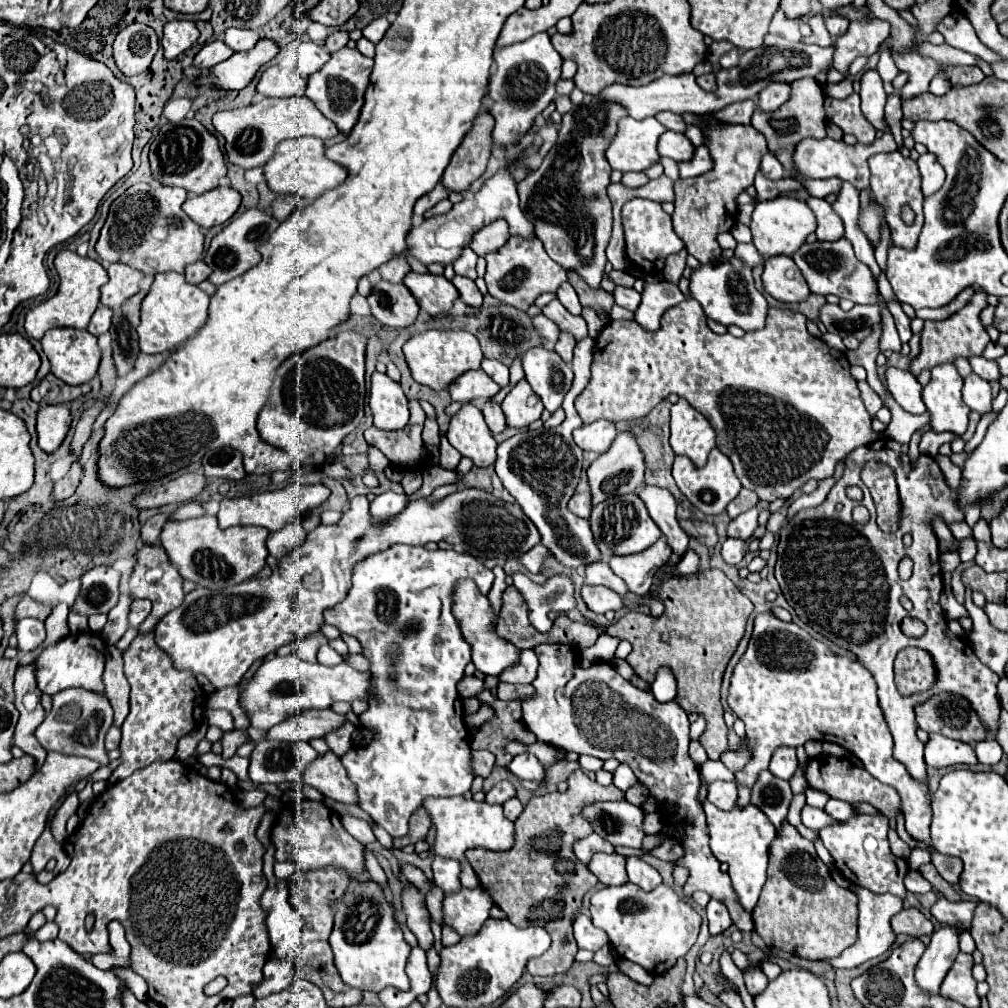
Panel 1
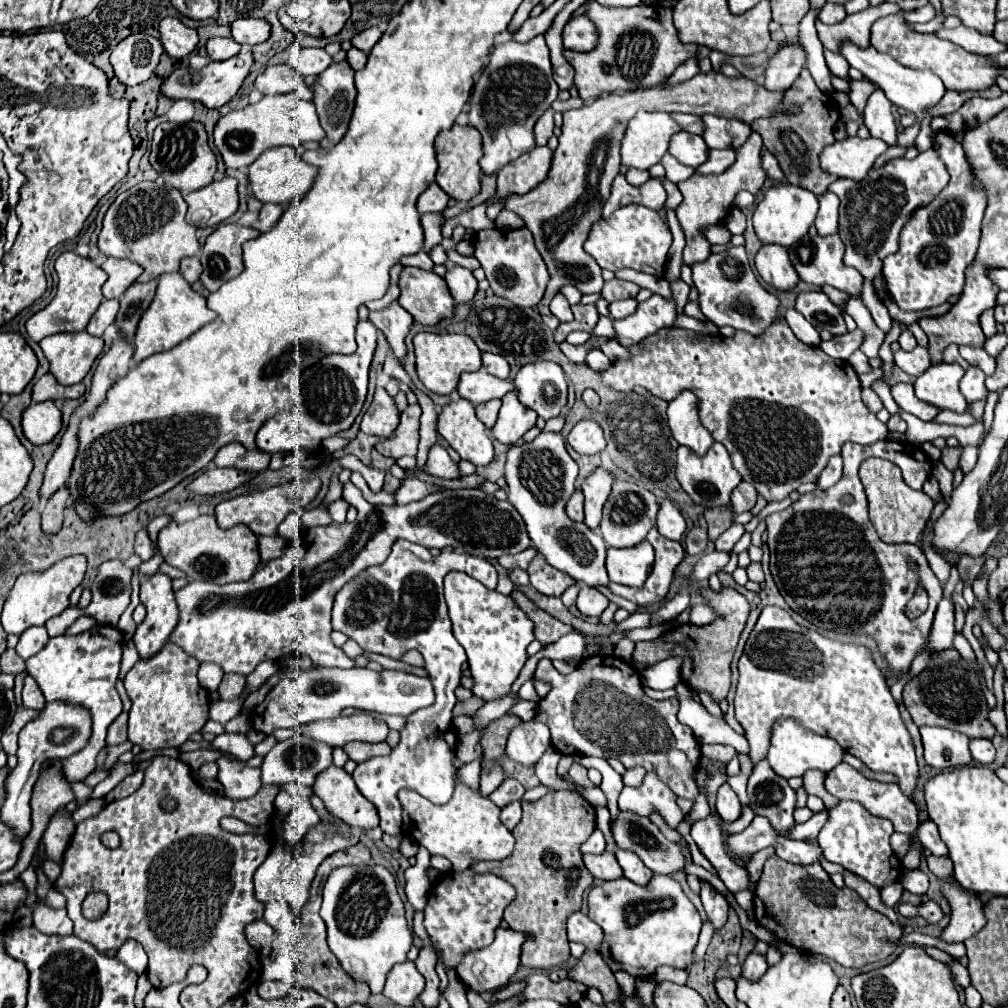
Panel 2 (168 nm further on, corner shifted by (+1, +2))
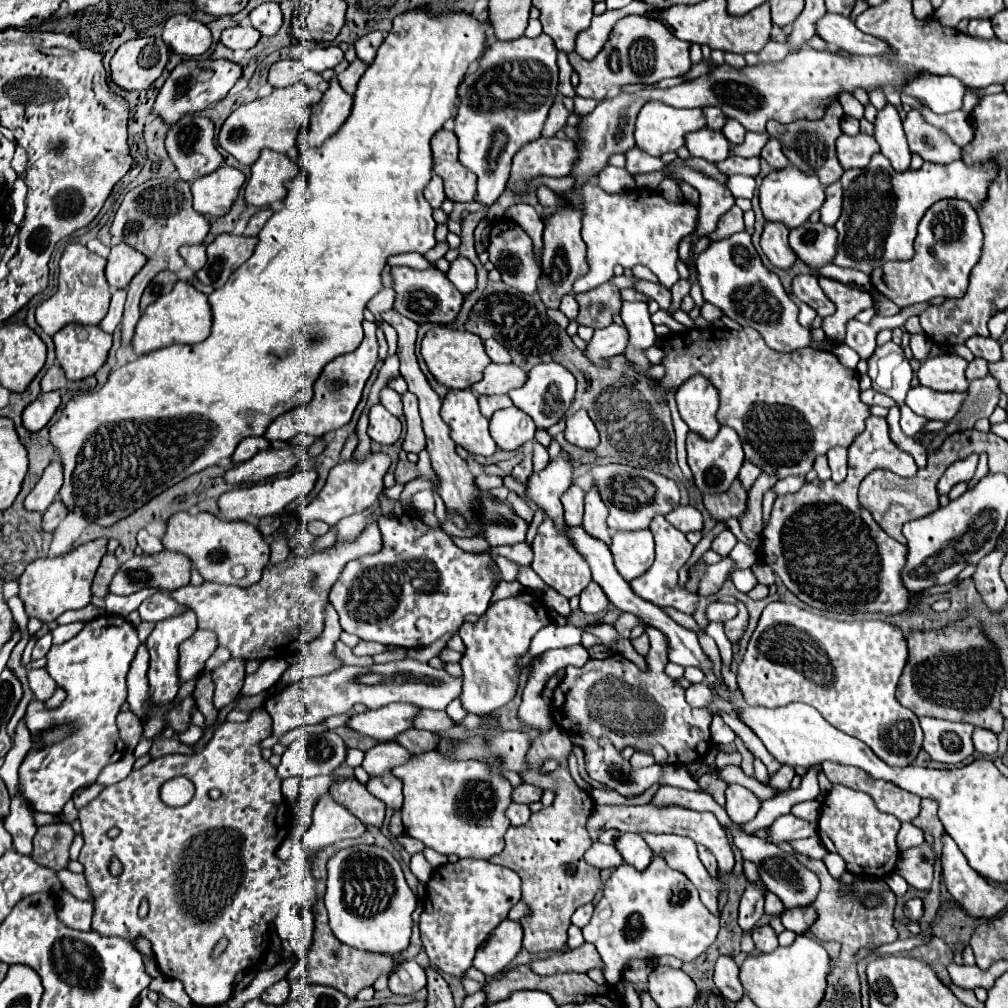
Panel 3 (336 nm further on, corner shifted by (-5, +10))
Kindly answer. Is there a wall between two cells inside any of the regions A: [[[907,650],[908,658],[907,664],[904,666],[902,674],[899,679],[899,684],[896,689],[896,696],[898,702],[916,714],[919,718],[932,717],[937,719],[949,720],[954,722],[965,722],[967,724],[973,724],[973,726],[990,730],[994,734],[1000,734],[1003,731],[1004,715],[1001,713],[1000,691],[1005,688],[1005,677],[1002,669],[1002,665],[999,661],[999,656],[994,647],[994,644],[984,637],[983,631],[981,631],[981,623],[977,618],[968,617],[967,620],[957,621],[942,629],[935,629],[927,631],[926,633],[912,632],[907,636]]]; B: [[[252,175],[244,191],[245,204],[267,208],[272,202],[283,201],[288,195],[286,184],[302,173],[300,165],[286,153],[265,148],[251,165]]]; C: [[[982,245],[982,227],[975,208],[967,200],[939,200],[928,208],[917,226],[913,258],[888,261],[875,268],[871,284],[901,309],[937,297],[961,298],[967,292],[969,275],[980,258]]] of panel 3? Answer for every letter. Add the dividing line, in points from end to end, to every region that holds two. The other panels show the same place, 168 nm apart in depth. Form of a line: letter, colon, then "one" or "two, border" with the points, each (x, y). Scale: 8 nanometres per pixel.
A: one
B: one
C: one

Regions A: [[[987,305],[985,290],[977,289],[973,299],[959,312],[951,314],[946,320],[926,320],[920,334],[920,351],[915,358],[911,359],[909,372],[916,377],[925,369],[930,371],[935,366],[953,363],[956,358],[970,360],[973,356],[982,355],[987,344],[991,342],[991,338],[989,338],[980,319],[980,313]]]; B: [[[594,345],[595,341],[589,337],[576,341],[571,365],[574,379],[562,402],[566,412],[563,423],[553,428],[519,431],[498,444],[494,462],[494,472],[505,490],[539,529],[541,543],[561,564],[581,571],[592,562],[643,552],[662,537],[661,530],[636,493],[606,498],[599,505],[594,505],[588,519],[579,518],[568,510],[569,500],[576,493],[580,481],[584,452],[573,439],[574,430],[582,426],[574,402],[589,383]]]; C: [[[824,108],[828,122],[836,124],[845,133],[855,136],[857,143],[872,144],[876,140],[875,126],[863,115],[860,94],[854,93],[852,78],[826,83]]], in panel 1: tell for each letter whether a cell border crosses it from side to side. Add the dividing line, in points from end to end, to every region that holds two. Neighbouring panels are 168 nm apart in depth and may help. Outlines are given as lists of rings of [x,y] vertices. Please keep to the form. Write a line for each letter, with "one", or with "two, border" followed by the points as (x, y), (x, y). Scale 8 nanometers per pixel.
A: one
B: two, border (588, 519), (587, 524), (590, 528), (593, 542), (602, 559)
C: two, border (853, 93), (843, 98), (825, 94)

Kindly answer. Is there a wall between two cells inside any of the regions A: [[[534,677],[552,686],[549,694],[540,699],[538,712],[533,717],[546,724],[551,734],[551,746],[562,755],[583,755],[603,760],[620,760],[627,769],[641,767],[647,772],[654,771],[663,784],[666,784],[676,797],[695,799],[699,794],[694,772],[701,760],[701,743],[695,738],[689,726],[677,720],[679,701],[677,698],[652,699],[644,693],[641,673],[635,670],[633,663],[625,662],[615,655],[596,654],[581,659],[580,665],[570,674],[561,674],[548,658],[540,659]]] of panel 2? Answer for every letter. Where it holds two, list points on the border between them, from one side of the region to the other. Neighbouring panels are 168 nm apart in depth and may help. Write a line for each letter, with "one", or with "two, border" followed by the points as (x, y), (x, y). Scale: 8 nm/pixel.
A: one

